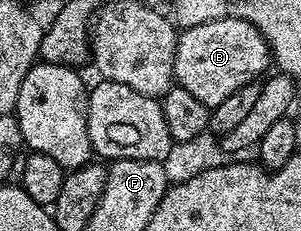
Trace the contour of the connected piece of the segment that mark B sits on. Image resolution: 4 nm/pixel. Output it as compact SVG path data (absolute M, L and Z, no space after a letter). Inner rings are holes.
M216 19L203 25L186 27L178 34L176 86L187 89L195 101L207 108L212 109L231 97L235 89L258 82L270 70L268 67L271 67L269 43L263 33L259 33L257 26L246 19Z

